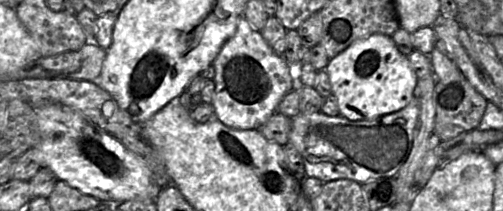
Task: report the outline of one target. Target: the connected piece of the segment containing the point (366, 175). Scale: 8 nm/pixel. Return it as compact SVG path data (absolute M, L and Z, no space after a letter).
M415 97L400 111L367 121L351 121L340 115L332 117L322 112L312 114L300 113L291 118L292 125L289 143L302 156L306 177L318 178L324 183L337 179L349 179L363 185L378 178L396 176L396 173L405 163L412 149L418 116L419 103Z

